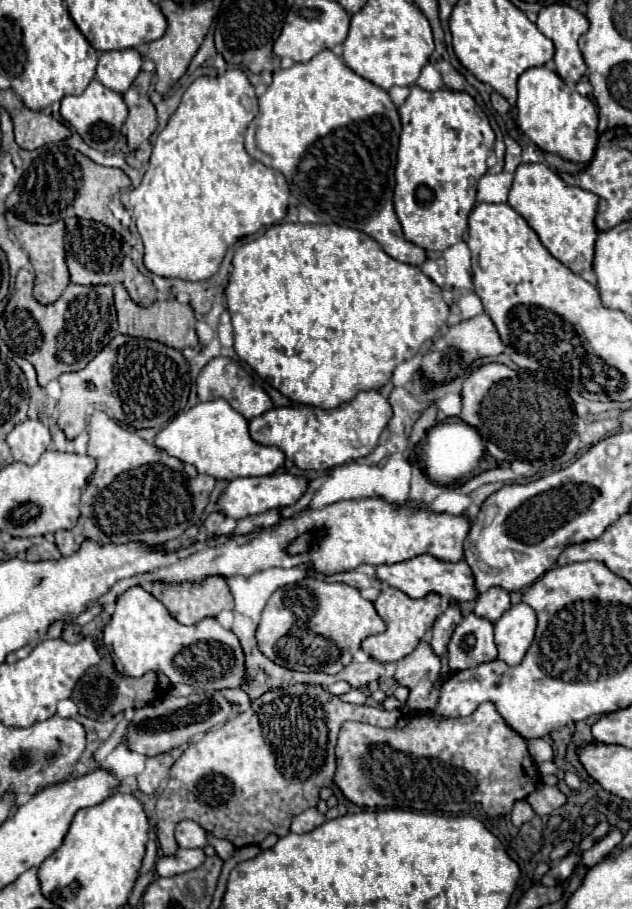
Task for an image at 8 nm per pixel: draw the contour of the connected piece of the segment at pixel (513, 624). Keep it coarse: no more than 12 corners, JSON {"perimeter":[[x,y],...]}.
{"perimeter":[[512,605],[494,623],[498,659],[518,665],[534,641],[534,609]]}

